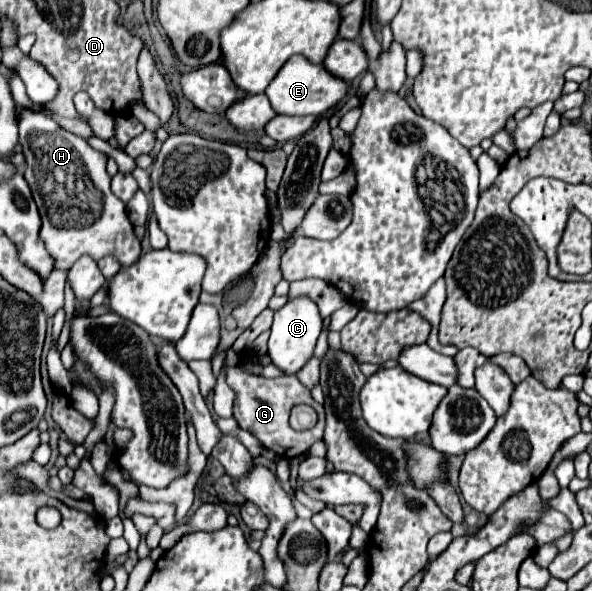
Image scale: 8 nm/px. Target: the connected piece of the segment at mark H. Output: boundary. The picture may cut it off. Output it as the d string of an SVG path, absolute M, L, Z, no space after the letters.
M20 110L20 114L20 144L24 146L26 156L24 178L32 190L34 202L38 204L38 212L42 218L40 240L44 242L48 254L54 260L54 270L70 270L72 264L82 256L90 256L96 262L104 256L114 256L122 264L136 262L136 258L140 256L140 242L134 236L126 206L110 190L110 176L106 174L106 156L94 150L82 136L62 130L54 120L42 114L30 110Z

